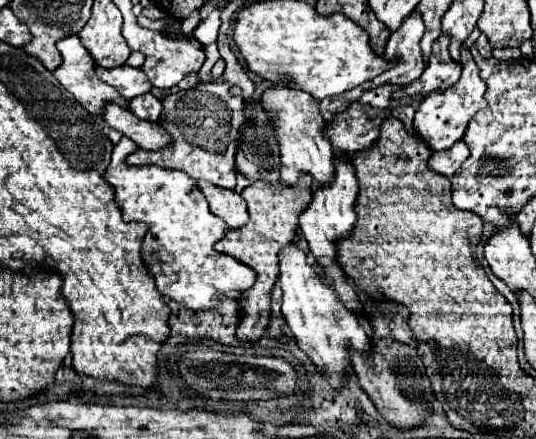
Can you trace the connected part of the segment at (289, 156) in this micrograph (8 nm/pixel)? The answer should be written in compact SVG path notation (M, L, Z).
M275 83L263 95L263 107L271 111L271 119L281 147L281 183L293 187L301 173L309 173L319 187L329 187L335 177L335 151L325 137L325 121L319 113L319 99L297 89L289 89L283 83Z

